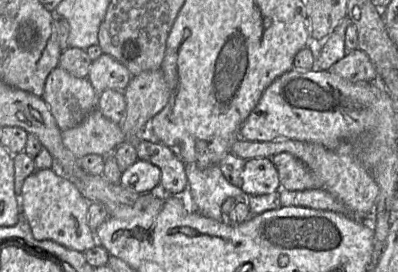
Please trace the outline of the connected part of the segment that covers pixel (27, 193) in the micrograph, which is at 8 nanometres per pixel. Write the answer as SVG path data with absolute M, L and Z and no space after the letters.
M57 167L35 170L22 186L23 213L36 240L52 240L84 253L98 244L88 225L89 202Z

